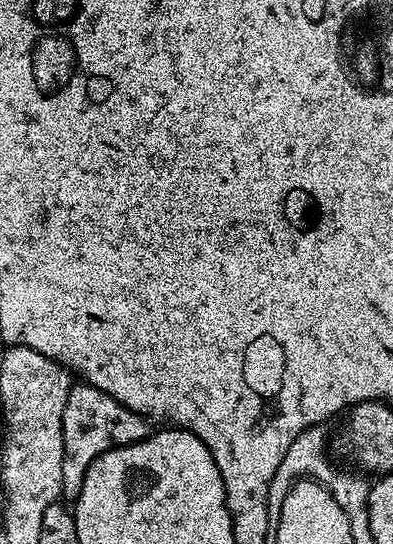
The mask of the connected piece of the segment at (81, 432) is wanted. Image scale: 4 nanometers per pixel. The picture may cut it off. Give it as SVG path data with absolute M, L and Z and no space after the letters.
M78 381L71 386L68 401L64 405L64 421L62 422L62 499L77 499L84 485L84 473L88 473L90 463L96 461L105 451L111 451L124 445L138 443L148 434L147 420L120 405L108 393L96 389L94 384Z

